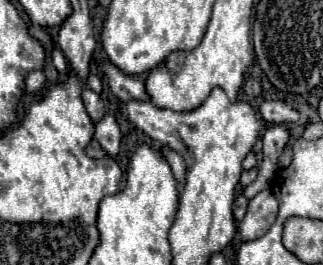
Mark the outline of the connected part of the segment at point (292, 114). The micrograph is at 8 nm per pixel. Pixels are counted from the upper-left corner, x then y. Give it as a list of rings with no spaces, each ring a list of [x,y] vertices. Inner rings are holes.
[[[262,102],[258,108],[262,120],[266,124],[282,124],[282,122],[294,122],[298,120],[298,112],[284,102]]]

